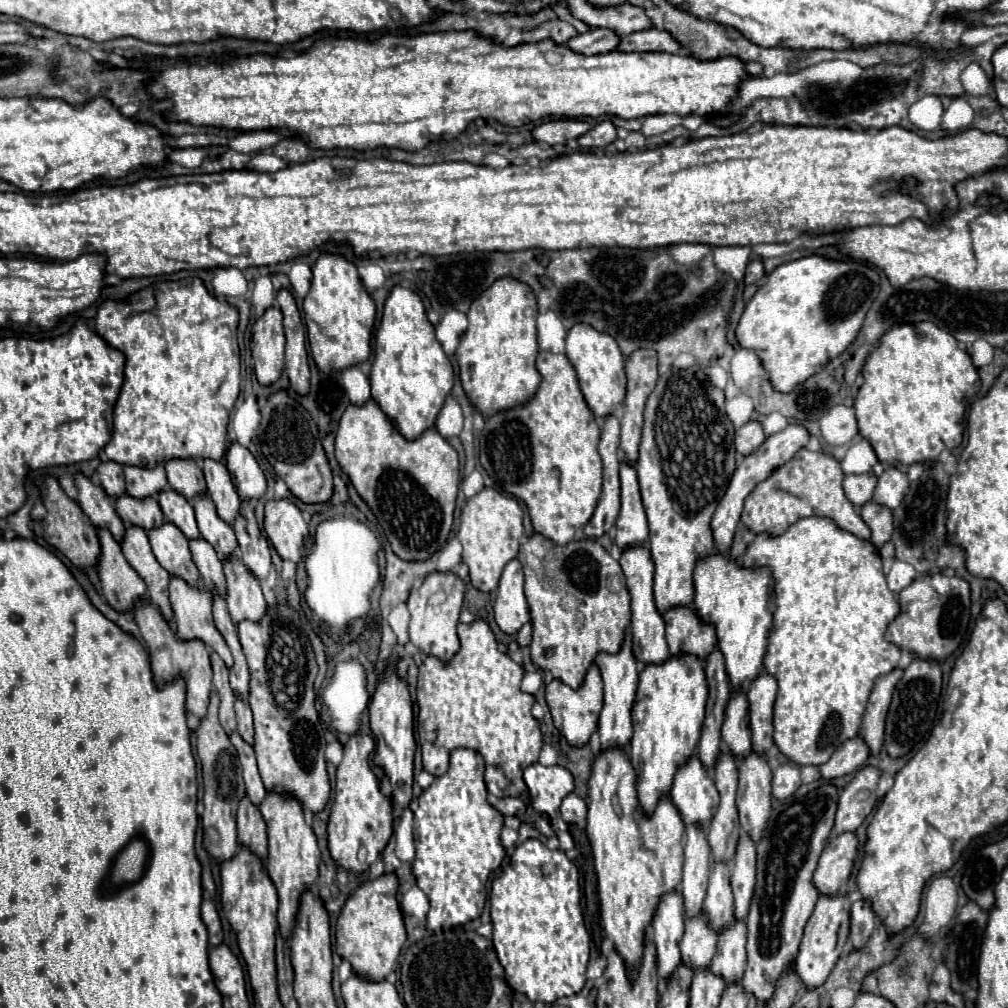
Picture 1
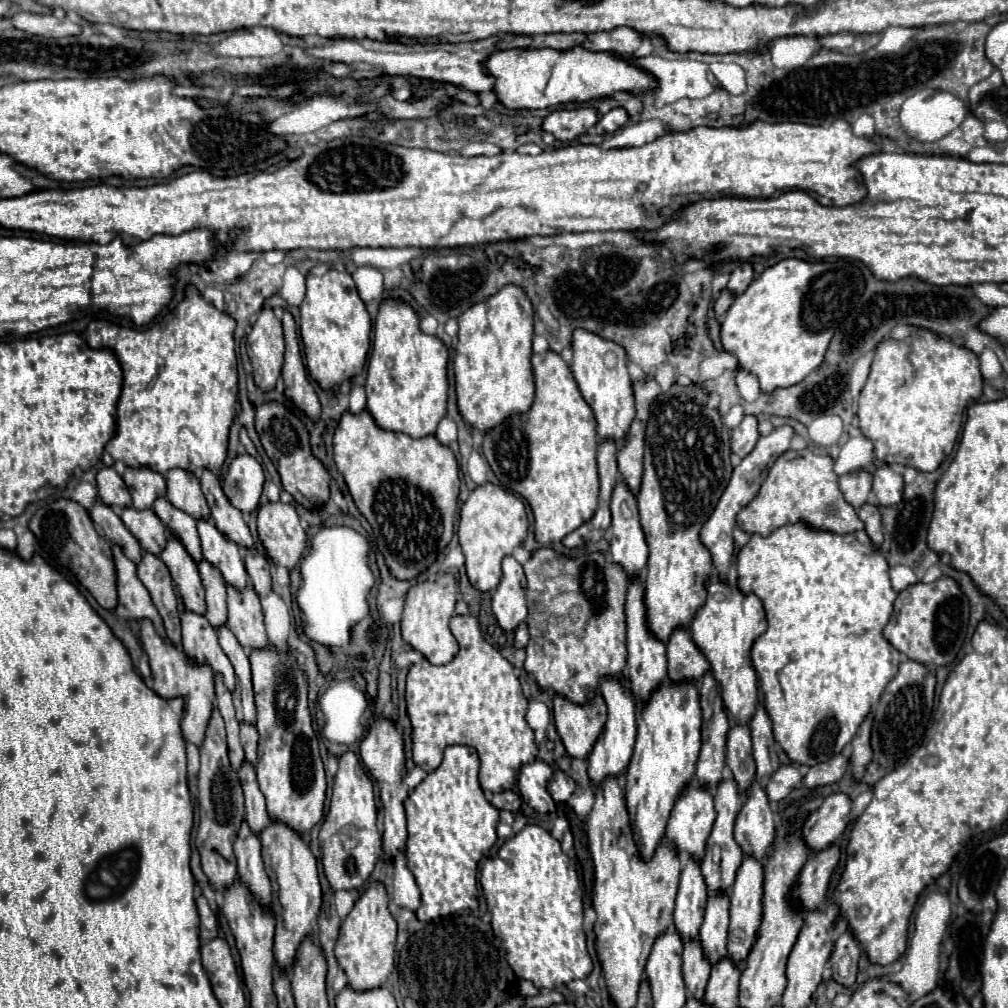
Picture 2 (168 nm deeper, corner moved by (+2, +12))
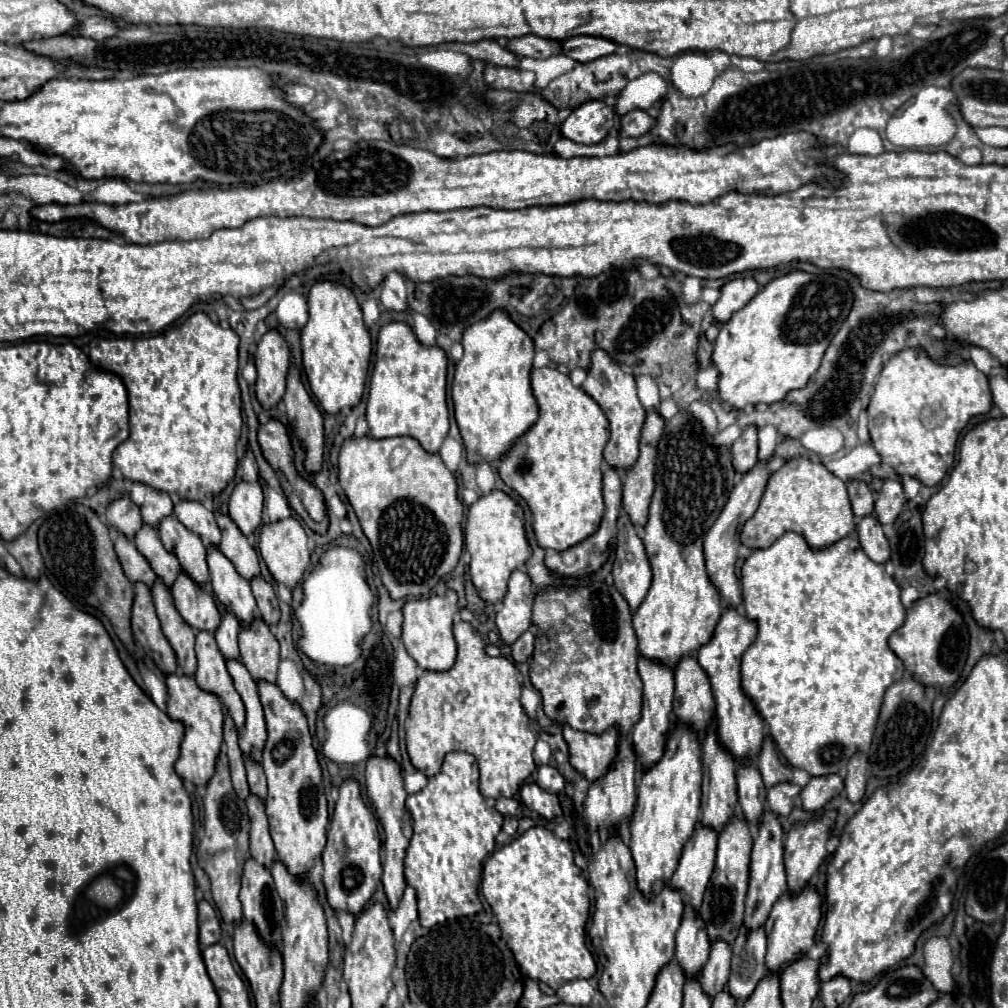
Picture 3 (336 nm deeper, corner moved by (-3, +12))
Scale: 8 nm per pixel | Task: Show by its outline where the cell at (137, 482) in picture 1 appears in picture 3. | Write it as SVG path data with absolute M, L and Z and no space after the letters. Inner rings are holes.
M133 483L129 497L141 509L143 521L147 525L153 525L155 529L161 523L161 517L173 515L173 501L171 501L171 497L167 493L151 489L149 485Z

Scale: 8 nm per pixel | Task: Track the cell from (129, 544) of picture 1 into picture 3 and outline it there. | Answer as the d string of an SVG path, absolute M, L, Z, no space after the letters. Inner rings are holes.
M161 579L155 581L151 595L153 595L155 609L157 609L157 617L161 621L163 635L167 637L169 645L173 647L173 651L177 655L179 673L193 677L195 669L197 669L197 659L195 659L195 649L193 649L195 631L189 625L185 625L185 621L177 613L175 605L173 605L173 597Z

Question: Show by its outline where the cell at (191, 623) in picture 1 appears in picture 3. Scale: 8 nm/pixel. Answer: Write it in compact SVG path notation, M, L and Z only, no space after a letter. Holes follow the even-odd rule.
M199 631L195 651L197 651L197 661L199 661L199 667L195 673L197 685L203 691L213 693L223 701L229 717L233 717L233 723L237 725L237 733L241 733L245 725L245 707L239 693L233 687L233 679L227 673L225 659L215 643L215 637L211 633Z

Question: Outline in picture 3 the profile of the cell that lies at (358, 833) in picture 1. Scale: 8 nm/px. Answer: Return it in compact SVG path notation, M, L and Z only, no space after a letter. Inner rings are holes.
M343 781L339 787L339 801L333 811L333 819L327 831L327 845L323 851L323 885L327 893L327 903L335 913L347 911L351 915L361 915L367 901L381 883L381 837L377 831L377 819L361 795L357 781Z

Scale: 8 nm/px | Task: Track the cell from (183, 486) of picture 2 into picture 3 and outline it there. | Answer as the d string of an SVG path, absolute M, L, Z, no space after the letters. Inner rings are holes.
M177 501L175 505L175 517L195 535L201 537L201 541L209 545L219 545L221 541L221 531L215 523L215 515L207 511L201 503L197 501Z

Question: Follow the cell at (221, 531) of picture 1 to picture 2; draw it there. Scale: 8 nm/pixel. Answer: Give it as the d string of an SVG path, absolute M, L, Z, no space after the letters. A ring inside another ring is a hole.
M198 519L198 533L206 561L220 569L226 585L234 585L238 589L246 587L248 573L242 561L240 547L234 541L230 541L224 533L220 533L220 529L216 529L216 525L210 519Z

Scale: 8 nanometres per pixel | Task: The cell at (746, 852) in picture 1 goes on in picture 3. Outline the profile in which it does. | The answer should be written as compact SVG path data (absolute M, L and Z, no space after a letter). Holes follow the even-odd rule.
M763 927L753 933L741 929L733 943L733 963L727 987L735 1003L745 1003L763 977L765 977L765 931Z

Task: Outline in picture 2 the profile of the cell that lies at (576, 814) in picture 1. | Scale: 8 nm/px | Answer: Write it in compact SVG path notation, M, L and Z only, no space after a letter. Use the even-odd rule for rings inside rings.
M556 769L554 779L552 779L548 791L550 791L550 795L552 795L552 799L554 799L556 803L564 803L564 801L568 801L568 799L572 797L572 793L576 791L576 783L574 783L574 779L570 779L566 773L562 773L562 771Z

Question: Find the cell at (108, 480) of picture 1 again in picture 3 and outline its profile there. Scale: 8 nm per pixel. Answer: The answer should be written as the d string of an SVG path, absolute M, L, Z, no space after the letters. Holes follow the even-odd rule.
M123 495L115 503L111 503L107 507L105 515L107 515L107 525L113 531L117 531L129 539L133 539L133 533L137 533L137 529L141 529L141 525L143 525L141 513L139 513L137 505L133 505L129 495Z

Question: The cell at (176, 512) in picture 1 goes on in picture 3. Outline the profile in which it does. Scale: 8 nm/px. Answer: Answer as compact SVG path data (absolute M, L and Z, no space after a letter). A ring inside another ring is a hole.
M165 517L161 521L159 537L165 549L169 549L169 553L173 553L181 561L181 569L185 571L185 575L189 575L197 585L205 587L209 569L205 561L207 549L203 541L195 533L185 529L175 517Z

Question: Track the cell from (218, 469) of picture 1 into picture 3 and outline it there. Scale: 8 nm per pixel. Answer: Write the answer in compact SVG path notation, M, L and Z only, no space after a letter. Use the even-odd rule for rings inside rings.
M217 513L217 525L223 533L223 539L219 543L221 553L235 565L237 573L251 581L259 575L259 561L255 549L249 545L247 537L237 529L237 525L223 513Z

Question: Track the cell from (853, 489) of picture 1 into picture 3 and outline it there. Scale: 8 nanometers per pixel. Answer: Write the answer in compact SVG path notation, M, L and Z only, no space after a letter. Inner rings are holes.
M849 481L847 489L849 489L849 499L851 499L851 505L853 505L855 517L871 515L875 499L873 499L873 493L867 487L867 483L863 483L863 481Z

